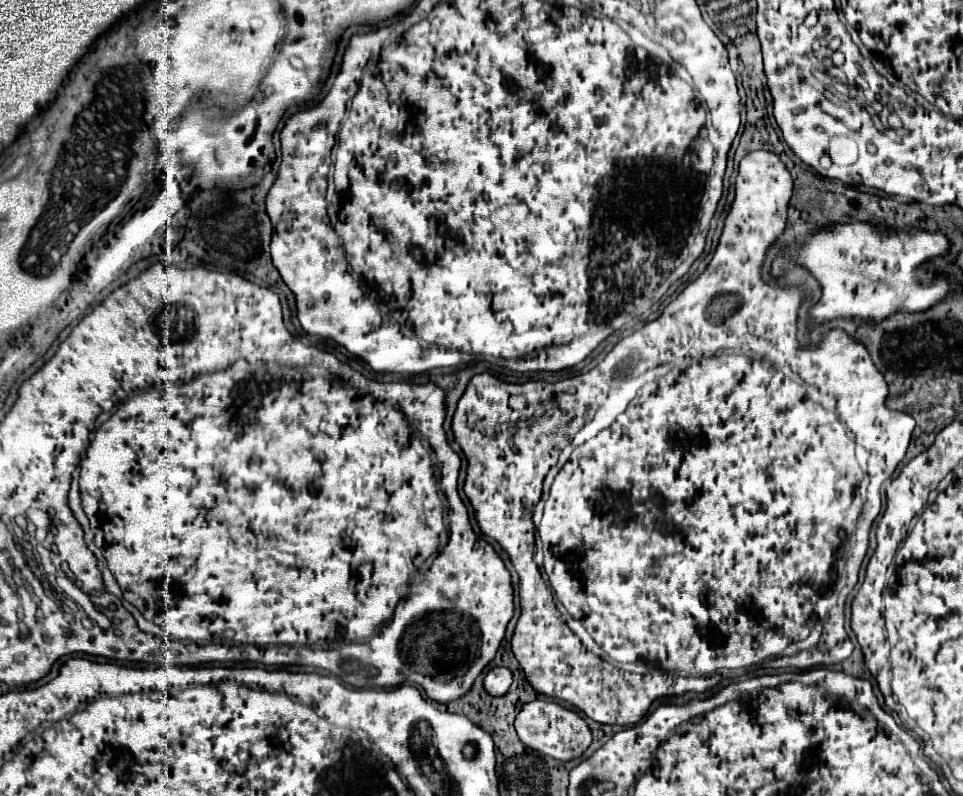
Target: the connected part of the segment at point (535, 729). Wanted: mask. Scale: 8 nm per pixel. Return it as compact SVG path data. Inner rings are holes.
M531 701L525 703L515 719L515 729L519 739L531 747L533 751L539 751L543 755L549 755L559 761L571 761L581 757L587 747L591 745L591 730L583 717L577 711L565 709L561 705L555 705L553 701Z

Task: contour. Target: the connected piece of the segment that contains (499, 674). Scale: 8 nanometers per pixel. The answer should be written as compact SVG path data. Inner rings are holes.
M495 667L485 675L485 691L493 697L503 697L511 687L511 671L507 667Z

